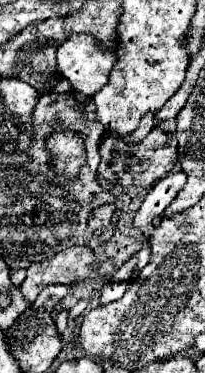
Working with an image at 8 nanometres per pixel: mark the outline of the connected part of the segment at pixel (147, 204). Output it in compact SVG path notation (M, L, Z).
M171 171L171 173L167 173L167 177L163 177L163 181L159 181L157 185L153 185L149 189L145 201L141 203L139 211L133 217L133 227L135 229L143 229L153 219L161 217L163 211L177 197L177 193L183 189L183 185L185 185L185 173L183 171Z

